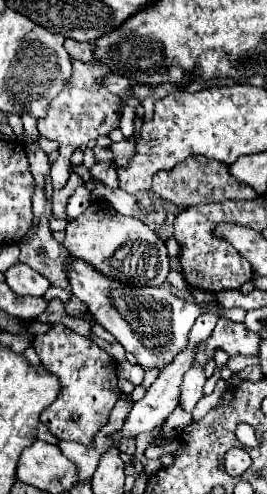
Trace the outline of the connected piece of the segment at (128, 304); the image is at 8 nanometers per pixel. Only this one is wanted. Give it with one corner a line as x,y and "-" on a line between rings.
70,258
64,268
72,294
88,306
92,318
98,320
124,346
126,352
132,352
138,364
146,370
164,368
166,364
170,364
174,360
174,354
178,354
178,350
186,346
188,332
192,330
196,318
214,308
222,308
220,302
212,302
206,306
186,302
168,288
140,288
122,284
110,276
104,276
80,258

